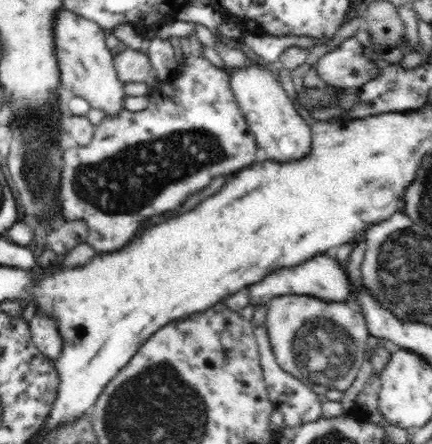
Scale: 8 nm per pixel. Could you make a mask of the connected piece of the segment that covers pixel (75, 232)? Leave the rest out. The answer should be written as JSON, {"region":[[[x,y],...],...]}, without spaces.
{"region":[[[77,219],[75,221],[64,221],[64,223],[53,231],[47,233],[47,246],[57,254],[67,254],[78,244],[87,242],[87,221]]]}

